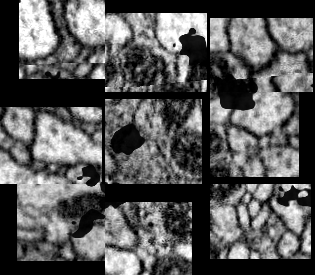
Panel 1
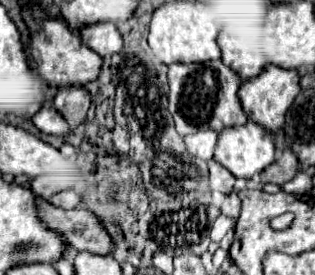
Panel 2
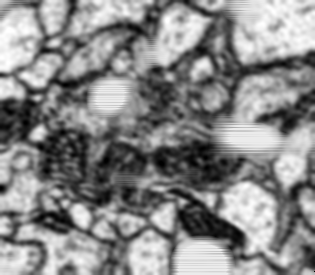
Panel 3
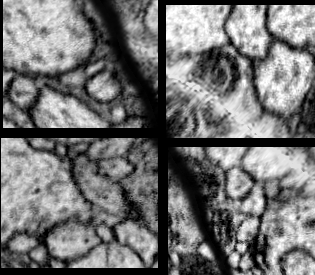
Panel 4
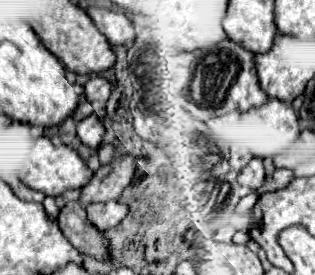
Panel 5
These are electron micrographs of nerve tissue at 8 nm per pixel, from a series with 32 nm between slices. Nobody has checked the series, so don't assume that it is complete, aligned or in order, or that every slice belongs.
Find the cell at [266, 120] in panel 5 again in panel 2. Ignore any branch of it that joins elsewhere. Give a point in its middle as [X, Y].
[245, 152]

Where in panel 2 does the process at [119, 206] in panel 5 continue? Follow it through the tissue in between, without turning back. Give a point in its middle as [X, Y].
[67, 200]

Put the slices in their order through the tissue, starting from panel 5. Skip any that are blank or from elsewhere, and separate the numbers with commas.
5, 4, 3, 2, 1

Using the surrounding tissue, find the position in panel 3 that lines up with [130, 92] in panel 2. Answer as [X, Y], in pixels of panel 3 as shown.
[203, 152]

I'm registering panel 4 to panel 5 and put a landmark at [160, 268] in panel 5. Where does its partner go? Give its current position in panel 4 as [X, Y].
[177, 244]

